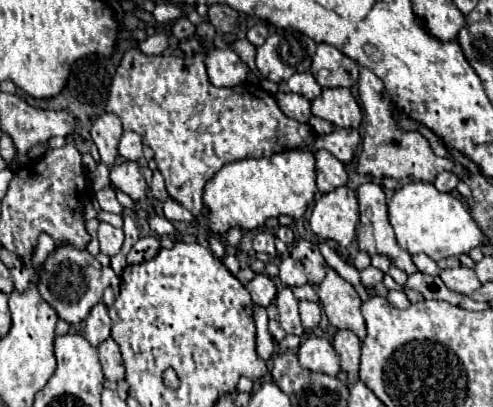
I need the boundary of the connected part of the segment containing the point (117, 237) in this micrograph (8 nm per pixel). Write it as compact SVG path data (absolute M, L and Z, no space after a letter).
M100 223L100 227L98 227L98 241L100 241L100 251L112 257L124 245L124 231L118 229L118 227L112 227L110 223Z

